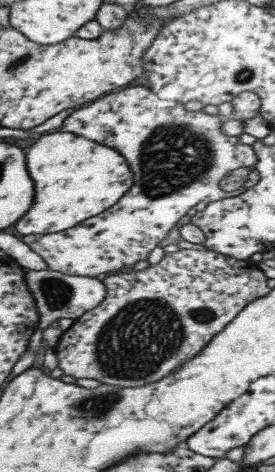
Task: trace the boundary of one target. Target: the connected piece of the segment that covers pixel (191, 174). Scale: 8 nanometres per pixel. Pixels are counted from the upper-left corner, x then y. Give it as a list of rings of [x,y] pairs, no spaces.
[[[143,86],[125,88],[121,92],[113,92],[107,96],[101,96],[93,100],[91,104],[81,106],[79,110],[73,110],[61,124],[59,130],[83,136],[91,142],[109,146],[117,150],[125,162],[129,164],[129,170],[133,172],[133,184],[131,188],[119,198],[117,204],[113,204],[109,210],[103,210],[99,216],[93,216],[75,228],[69,228],[65,232],[57,234],[31,234],[21,236],[21,242],[25,242],[33,252],[37,252],[49,270],[69,274],[69,276],[91,276],[95,278],[101,272],[117,272],[123,266],[143,266],[147,260],[147,254],[157,246],[159,240],[167,236],[167,232],[179,222],[179,218],[193,208],[197,202],[215,202],[225,198],[235,198],[257,184],[259,172],[255,172],[255,152],[251,146],[239,144],[235,136],[223,136],[219,132],[219,116],[209,116],[203,112],[187,112],[183,110],[183,104],[161,100],[157,94],[149,92]]]

